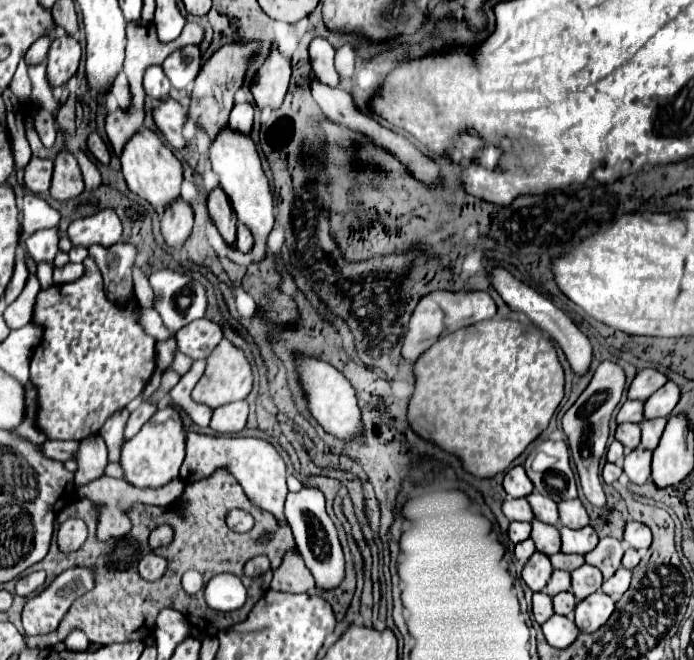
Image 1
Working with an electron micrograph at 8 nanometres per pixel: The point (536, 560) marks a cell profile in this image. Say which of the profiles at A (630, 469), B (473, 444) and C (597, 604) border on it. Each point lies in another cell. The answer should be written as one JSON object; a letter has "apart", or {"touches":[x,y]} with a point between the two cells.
{"A":"apart","B":"apart","C":"apart"}

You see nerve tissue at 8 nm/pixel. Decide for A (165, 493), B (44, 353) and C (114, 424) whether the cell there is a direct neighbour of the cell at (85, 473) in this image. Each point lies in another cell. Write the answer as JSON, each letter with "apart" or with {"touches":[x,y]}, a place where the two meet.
{"A":{"touches":[92,480]},"B":{"touches":[89,437]},"C":{"touches":[106,445]}}

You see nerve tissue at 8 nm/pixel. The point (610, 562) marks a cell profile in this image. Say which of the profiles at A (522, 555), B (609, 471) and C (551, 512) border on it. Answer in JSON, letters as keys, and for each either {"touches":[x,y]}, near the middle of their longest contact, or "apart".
{"A":"apart","B":"apart","C":"apart"}

